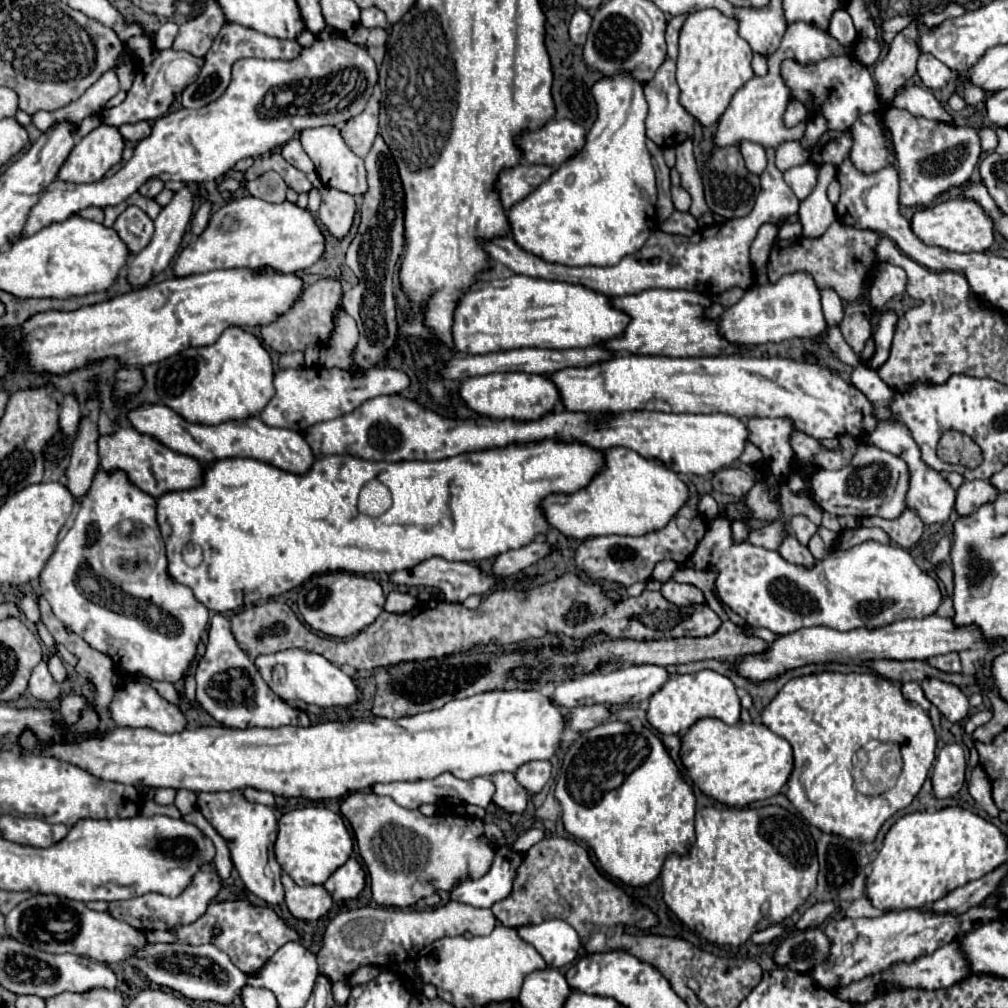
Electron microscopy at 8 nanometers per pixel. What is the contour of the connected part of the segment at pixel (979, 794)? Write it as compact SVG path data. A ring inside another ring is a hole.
M977 766L968 780L968 791L980 808L988 815L998 817L998 807L992 801L992 787L981 766Z

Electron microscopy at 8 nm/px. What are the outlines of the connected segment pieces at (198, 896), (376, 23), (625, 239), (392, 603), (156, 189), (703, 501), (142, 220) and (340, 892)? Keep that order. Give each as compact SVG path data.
M200 869L192 877L192 883L178 897L166 897L166 895L160 895L160 893L146 893L142 897L134 897L134 899L128 899L128 901L112 901L112 903L108 903L108 913L118 921L126 921L128 925L132 925L138 931L144 929L144 915L146 915L146 931L164 929L164 931L174 933L176 927L190 925L198 917L202 917L202 913L206 913L210 901L214 901L218 893L220 893L218 873Z
M370 7L370 9L362 9L360 25L362 27L386 27L388 21L386 21L386 15L380 9Z
M620 73L610 79L600 79L592 87L598 117L586 135L584 147L564 161L542 185L538 185L526 199L508 209L510 233L518 247L534 253L550 263L568 267L582 265L616 265L622 257L636 253L650 233L656 229L656 181L646 149L646 99L642 85L632 77Z
M392 591L386 599L384 609L390 613L408 613L410 609L414 609L414 605L418 603L416 595L410 593L400 593L400 591Z
M150 179L150 181L146 181L140 189L138 189L138 193L142 195L142 197L156 197L160 191L164 189L164 183L162 181L158 181L158 179Z
M700 495L700 499L698 499L698 511L700 511L704 517L708 517L708 519L718 517L718 513L720 513L718 503L716 503L710 495Z
M128 207L114 223L114 231L126 243L130 255L140 253L154 235L152 219L138 207Z
M350 857L340 869L336 869L330 879L324 883L326 891L332 895L334 901L344 899L356 899L356 895L362 893L366 887L366 873L358 859Z

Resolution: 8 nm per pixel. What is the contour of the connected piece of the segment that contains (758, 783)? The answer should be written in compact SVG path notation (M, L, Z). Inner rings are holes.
M706 717L684 735L682 763L704 795L726 805L746 807L782 791L794 769L794 753L790 743L766 729L766 725L742 721L726 725L720 719Z

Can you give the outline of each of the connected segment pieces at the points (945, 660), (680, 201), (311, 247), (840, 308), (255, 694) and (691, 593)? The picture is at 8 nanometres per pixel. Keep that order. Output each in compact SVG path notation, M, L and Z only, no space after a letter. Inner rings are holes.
M946 653L946 655L938 655L938 657L930 657L928 663L930 663L932 667L940 669L940 671L954 671L954 673L962 671L958 653Z
M672 169L670 177L672 177L672 203L674 203L674 207L676 207L678 211L688 211L690 195L680 187L680 179L678 179L676 169Z
M242 197L238 201L228 201L224 207L220 207L204 233L184 247L174 263L174 275L176 277L188 277L198 273L208 273L216 269L250 269L252 273L260 273L264 267L274 269L276 273L296 273L304 271L306 267L312 267L324 251L324 237L314 223L314 217L308 209L300 209L294 203L268 203L256 197Z
M822 289L820 295L822 295L820 301L822 301L822 313L826 319L826 325L828 327L840 325L840 321L844 317L844 305L842 305L842 299L838 297L838 293L834 293L834 289Z
M222 615L212 617L210 639L206 645L206 655L196 667L196 699L220 725L248 729L248 727L282 727L298 725L308 727L310 719L306 711L282 701L268 685L262 681L254 661L238 647L234 635L230 633L230 621Z
M666 581L662 583L662 595L676 603L676 605L692 605L692 603L704 603L704 595L700 589L692 587L692 585L682 585L676 581Z

